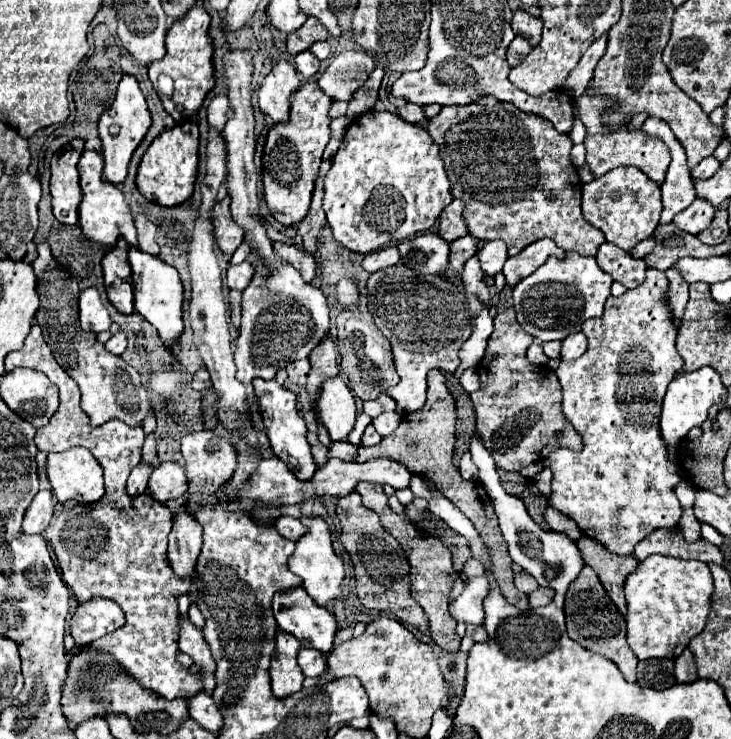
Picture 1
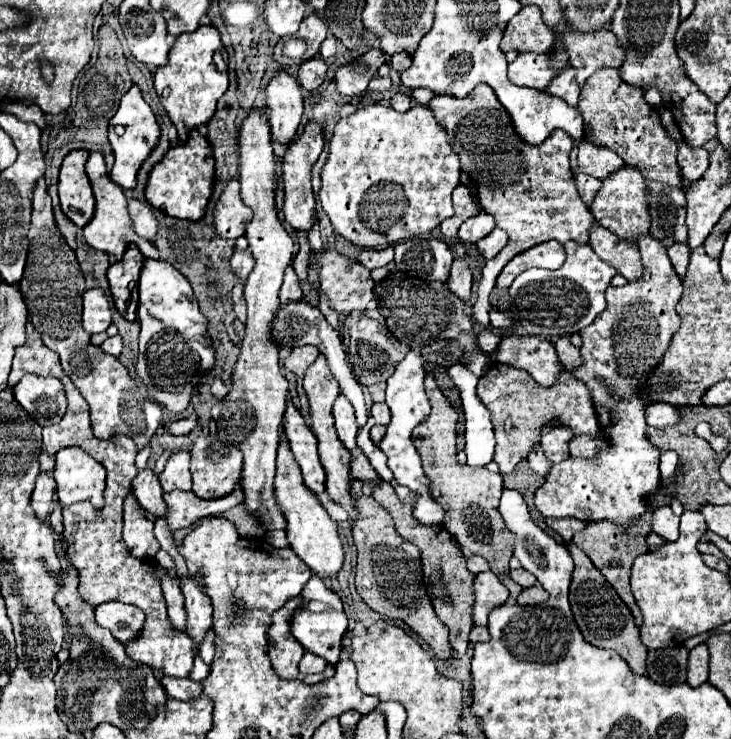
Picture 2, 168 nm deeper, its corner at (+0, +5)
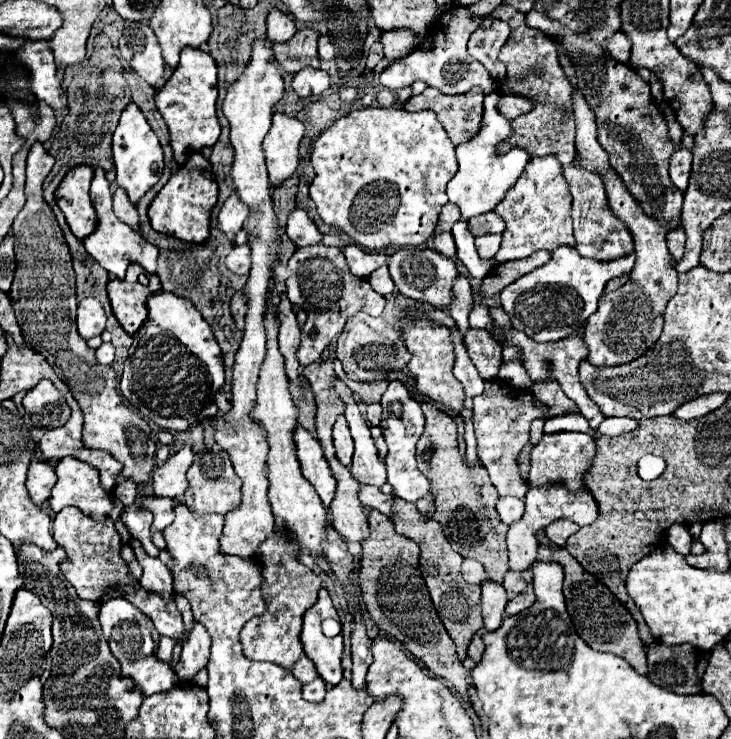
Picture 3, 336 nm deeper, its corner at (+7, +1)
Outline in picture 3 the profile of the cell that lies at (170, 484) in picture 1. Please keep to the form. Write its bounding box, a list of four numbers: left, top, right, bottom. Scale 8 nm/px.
[152,446,194,498]

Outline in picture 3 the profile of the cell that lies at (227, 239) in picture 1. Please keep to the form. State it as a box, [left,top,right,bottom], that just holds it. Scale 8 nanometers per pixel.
[218,194,248,236]

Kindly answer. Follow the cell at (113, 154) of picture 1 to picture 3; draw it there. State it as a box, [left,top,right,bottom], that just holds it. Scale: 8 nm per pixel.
[112,104,164,204]

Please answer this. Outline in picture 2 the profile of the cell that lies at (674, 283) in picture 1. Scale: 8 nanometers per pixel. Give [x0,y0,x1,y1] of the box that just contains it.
[669,244,689,280]

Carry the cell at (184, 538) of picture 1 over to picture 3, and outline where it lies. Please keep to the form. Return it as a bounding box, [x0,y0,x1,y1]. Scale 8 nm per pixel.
[174,622,210,682]

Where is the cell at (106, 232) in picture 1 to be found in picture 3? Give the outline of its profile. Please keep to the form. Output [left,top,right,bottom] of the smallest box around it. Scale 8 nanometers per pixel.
[84,168,158,280]

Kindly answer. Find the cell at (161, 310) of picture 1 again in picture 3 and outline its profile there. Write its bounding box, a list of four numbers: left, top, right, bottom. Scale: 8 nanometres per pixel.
[120,292,226,432]

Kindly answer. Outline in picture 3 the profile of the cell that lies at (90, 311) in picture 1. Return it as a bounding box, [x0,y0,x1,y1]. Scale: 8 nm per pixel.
[78,298,106,340]

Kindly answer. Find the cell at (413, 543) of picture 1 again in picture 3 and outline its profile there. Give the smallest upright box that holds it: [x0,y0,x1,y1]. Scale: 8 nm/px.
[392,498,484,660]

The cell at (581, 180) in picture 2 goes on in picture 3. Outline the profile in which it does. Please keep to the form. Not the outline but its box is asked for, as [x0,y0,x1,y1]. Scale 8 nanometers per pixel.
[562,166,634,260]

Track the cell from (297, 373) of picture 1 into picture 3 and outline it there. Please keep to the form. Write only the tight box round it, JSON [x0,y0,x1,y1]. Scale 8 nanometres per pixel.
[286,244,386,366]

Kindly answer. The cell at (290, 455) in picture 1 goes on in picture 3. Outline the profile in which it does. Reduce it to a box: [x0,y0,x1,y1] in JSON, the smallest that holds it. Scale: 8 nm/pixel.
[294,426,336,508]

